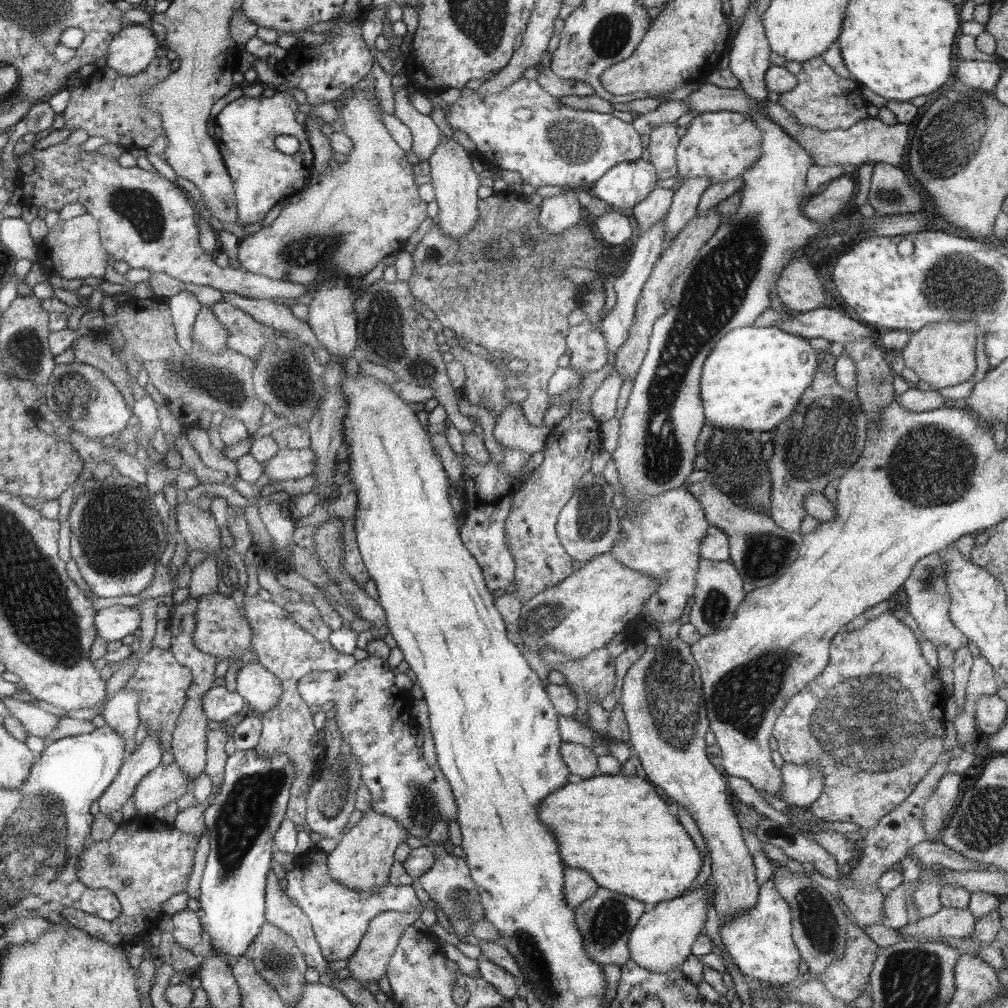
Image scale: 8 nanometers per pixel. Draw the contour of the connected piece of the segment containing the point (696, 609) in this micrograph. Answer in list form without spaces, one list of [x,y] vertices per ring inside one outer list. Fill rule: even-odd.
[[[702,557],[699,560],[694,604],[688,614],[689,622],[699,630],[702,637],[727,629],[737,606],[744,600],[745,594],[743,579],[733,564],[728,561],[713,561]]]

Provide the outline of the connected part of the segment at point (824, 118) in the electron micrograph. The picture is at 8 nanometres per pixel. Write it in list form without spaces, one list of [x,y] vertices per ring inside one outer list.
[[[821,56],[803,63],[796,76],[797,85],[790,92],[780,94],[778,104],[786,107],[803,125],[812,125],[823,131],[846,130],[869,117],[867,108],[870,104],[864,99],[863,86],[856,80],[840,76]]]

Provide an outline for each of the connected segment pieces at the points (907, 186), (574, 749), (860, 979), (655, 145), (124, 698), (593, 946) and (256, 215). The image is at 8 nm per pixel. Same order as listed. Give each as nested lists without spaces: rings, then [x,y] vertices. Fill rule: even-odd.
[[[885,162],[873,164],[868,202],[874,210],[888,215],[920,212],[925,204],[902,169]]]
[[[563,741],[559,746],[563,760],[566,761],[571,775],[581,776],[584,780],[596,778],[599,770],[596,754],[592,749],[586,748],[575,742]]]
[[[846,916],[846,920],[848,920],[847,927],[847,941],[846,941],[846,950],[844,956],[839,958],[836,962],[833,962],[822,974],[818,975],[827,986],[828,990],[832,992],[833,995],[836,995],[836,998],[843,1000],[845,1003],[854,1002],[856,998],[860,998],[861,994],[865,992],[865,988],[867,988],[867,982],[869,981],[874,961],[876,957],[879,955],[882,947],[876,944],[874,940],[872,940],[866,933],[864,933],[863,929],[857,926],[852,925],[849,918]]]
[[[675,123],[659,124],[650,135],[650,161],[655,165],[656,172],[659,178],[664,180],[666,178],[675,177],[676,172],[676,146],[679,146],[678,134],[668,130],[668,128],[676,128]]]
[[[122,688],[106,703],[104,711],[101,713],[105,724],[115,729],[124,739],[125,755],[134,752],[139,746],[136,744],[134,734],[139,719],[139,690]]]
[[[600,888],[590,899],[574,909],[574,913],[576,927],[583,935],[583,943],[588,956],[591,956],[600,966],[618,964],[621,967],[629,961],[627,940],[638,920],[645,914],[644,902]]]
[[[281,87],[271,93],[272,98],[262,98],[262,95],[236,98],[213,117],[212,136],[222,150],[227,171],[234,181],[240,216],[238,224],[247,229],[263,220],[276,204],[298,195],[304,189],[312,168],[313,149],[306,140],[307,130],[294,120],[294,114],[298,112],[298,102],[294,102],[292,90]],[[280,135],[295,136],[300,141],[300,148],[294,156],[284,154],[276,148],[275,138]]]

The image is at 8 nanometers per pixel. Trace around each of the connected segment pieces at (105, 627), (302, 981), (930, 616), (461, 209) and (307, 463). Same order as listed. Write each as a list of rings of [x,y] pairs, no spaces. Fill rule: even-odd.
[[[118,604],[100,609],[96,613],[96,630],[99,637],[108,642],[122,640],[138,630],[141,615],[141,608]]]
[[[264,924],[264,930],[256,936],[256,940],[252,943],[246,955],[255,964],[259,975],[272,985],[272,988],[276,989],[276,992],[287,1005],[293,1004],[295,998],[301,996],[305,984],[308,983],[306,972],[310,964],[308,964],[308,960],[305,959],[304,953],[300,950],[292,935],[276,928],[274,924]]]
[[[934,553],[920,559],[912,569],[911,577],[904,584],[904,592],[908,597],[906,611],[918,623],[922,639],[927,639],[937,648],[946,645],[953,652],[967,646],[969,640],[956,627],[950,617],[951,593],[948,592],[948,573],[942,556]]]
[[[442,134],[432,156],[428,159],[428,164],[432,177],[430,184],[435,190],[435,200],[439,206],[439,211],[433,218],[434,222],[449,237],[458,238],[467,235],[479,220],[480,200],[476,196],[476,190],[480,188],[480,176],[472,170],[470,154],[456,140],[444,138]]]
[[[280,449],[263,468],[264,476],[270,482],[281,480],[298,480],[315,469],[315,455],[312,449],[289,450]]]

